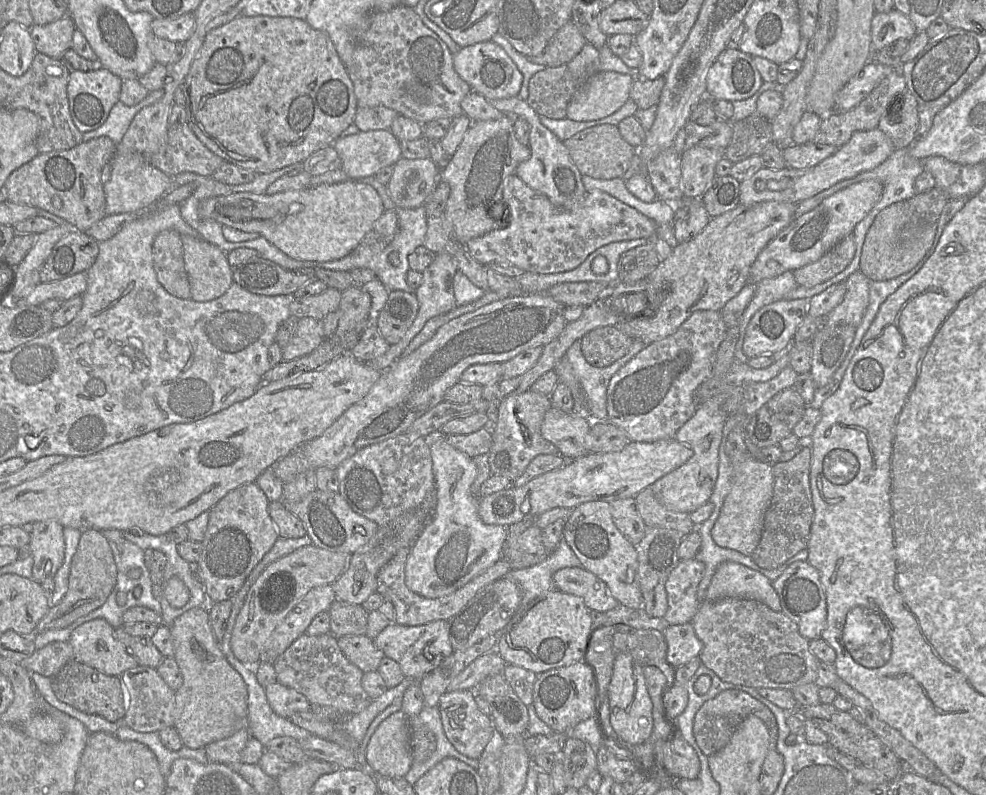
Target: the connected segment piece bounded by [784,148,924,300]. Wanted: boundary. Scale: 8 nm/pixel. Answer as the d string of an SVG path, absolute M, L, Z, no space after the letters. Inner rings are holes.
M901 148L901 149L896 149L882 164L880 164L875 169L870 170L870 171L862 172L862 173L858 174L857 176L855 176L853 178L849 178L849 179L840 181L840 183L841 183L841 182L844 182L844 181L852 180L852 184L855 184L855 183L858 183L858 182L861 182L861 181L865 181L865 180L877 180L877 181L881 182L883 184L883 186L884 186L883 195L882 195L881 199L879 200L879 202L855 226L855 228L854 228L854 230L852 232L852 235L853 235L853 238L854 238L854 241L855 241L855 244L856 244L855 256L854 256L853 260L850 262L850 264L842 272L838 273L834 277L832 277L829 280L824 281L824 282L814 286L812 288L806 288L806 287L798 285L796 288L794 288L793 290L791 290L789 293L787 293L785 295L784 300L794 300L794 299L800 299L800 298L809 300L811 297L821 293L822 291L826 290L830 286L845 281L852 273L854 273L855 271L860 270L860 258L861 258L861 254L862 254L862 246L863 246L863 243L865 241L866 234L867 234L869 228L871 227L872 223L874 222L875 218L877 217L877 215L882 210L884 210L887 207L889 207L890 205L892 205L894 203L897 203L897 202L908 200L911 197L913 197L916 194L915 193L915 180L923 171L924 171L924 169L923 169L923 165L922 165L922 160L919 160L919 159L915 158L914 156L912 156L912 154L910 153L910 149Z

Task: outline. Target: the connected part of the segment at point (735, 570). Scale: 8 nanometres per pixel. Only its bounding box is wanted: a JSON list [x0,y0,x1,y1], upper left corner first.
[705,561,782,612]

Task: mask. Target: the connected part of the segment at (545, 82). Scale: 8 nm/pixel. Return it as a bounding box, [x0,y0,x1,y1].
[527,43,600,119]

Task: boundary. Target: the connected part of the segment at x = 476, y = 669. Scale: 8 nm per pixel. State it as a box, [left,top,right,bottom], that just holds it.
[446,651,507,691]

